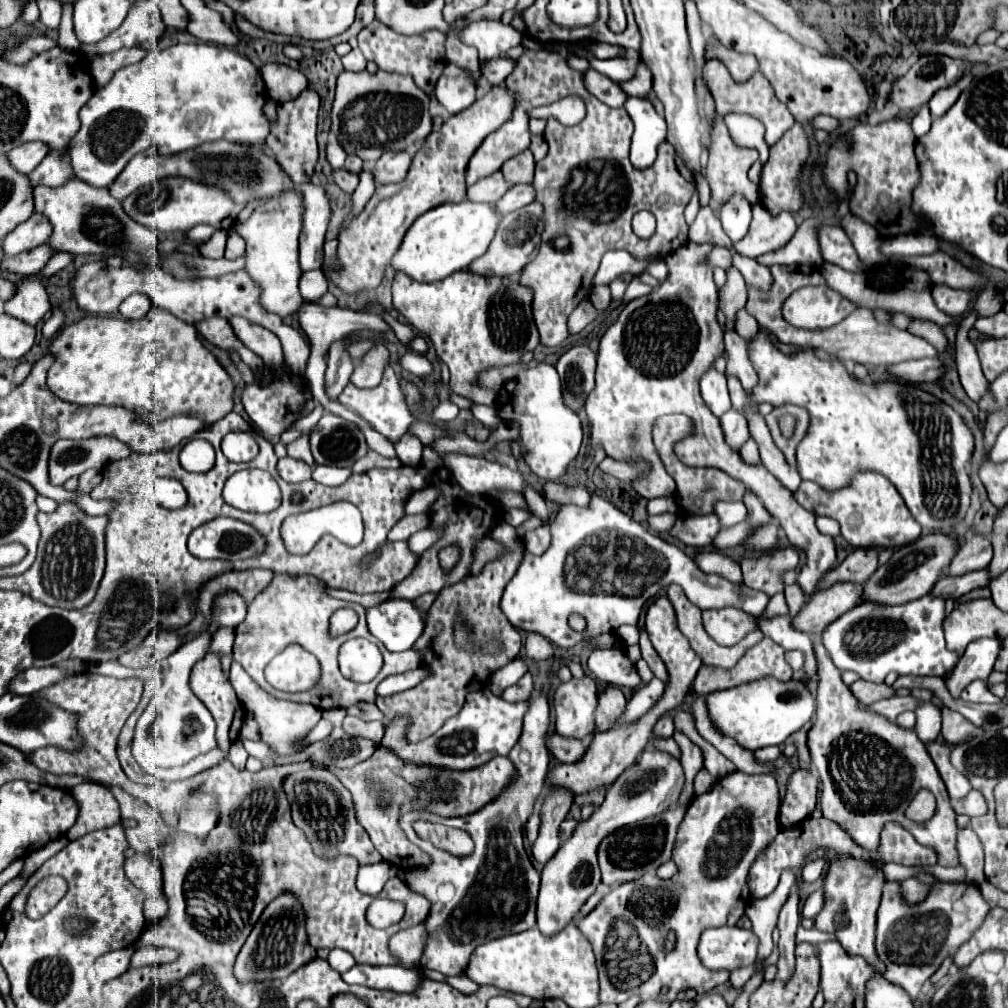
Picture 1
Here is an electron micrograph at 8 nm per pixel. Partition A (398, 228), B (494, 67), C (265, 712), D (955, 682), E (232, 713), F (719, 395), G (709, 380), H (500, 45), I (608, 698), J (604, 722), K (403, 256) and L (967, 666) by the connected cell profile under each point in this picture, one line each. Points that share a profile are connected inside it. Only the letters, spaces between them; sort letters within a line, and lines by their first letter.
A
B
C
D L
E
F G
H
I J
K

